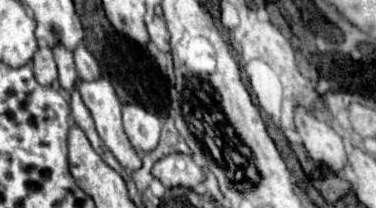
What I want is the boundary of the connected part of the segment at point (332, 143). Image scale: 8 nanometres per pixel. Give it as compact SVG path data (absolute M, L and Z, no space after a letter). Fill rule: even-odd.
M297 105L293 113L295 113L295 127L303 139L309 157L329 165L335 173L341 173L343 163L347 163L343 139L327 123L313 117L303 105Z

